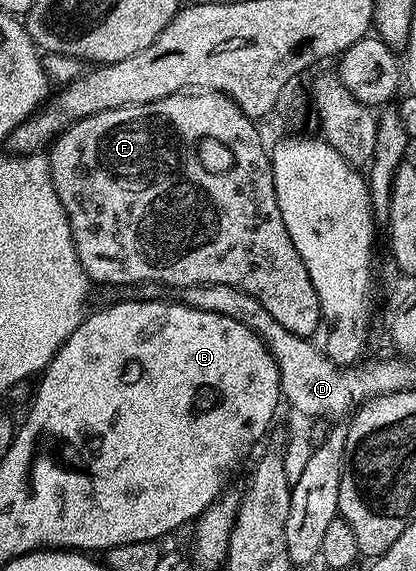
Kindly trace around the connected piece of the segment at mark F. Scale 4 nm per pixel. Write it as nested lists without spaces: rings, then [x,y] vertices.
[[[185,91],[170,95],[166,99],[158,99],[154,103],[127,105],[95,113],[68,126],[52,142],[47,159],[54,191],[68,216],[76,254],[89,282],[101,281],[104,285],[129,287],[145,283],[155,283],[161,287],[226,283],[230,287],[245,289],[247,293],[254,295],[254,299],[258,299],[258,303],[262,303],[262,307],[266,307],[266,311],[270,311],[270,315],[274,315],[274,319],[278,319],[278,323],[282,323],[286,331],[312,335],[316,328],[321,328],[318,295],[314,291],[314,283],[310,283],[310,271],[306,271],[306,263],[302,263],[302,255],[298,255],[298,247],[290,243],[286,223],[282,223],[282,211],[278,211],[278,199],[274,191],[272,159],[266,145],[264,149],[264,141],[260,138],[256,125],[257,122],[247,117],[225,93]]]

